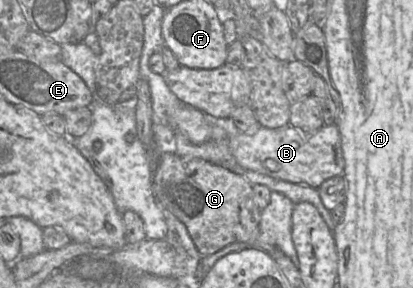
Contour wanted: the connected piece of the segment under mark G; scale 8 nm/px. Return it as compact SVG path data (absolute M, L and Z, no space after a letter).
M165 153L154 170L153 194L166 214L174 215L186 226L201 256L212 255L235 242L254 246L258 239L261 210L254 200L253 185L220 165Z

